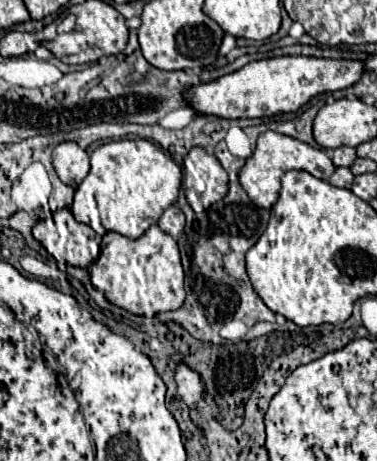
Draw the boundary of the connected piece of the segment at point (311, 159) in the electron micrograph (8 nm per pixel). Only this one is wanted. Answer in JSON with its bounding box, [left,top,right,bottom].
[239,131,335,209]

